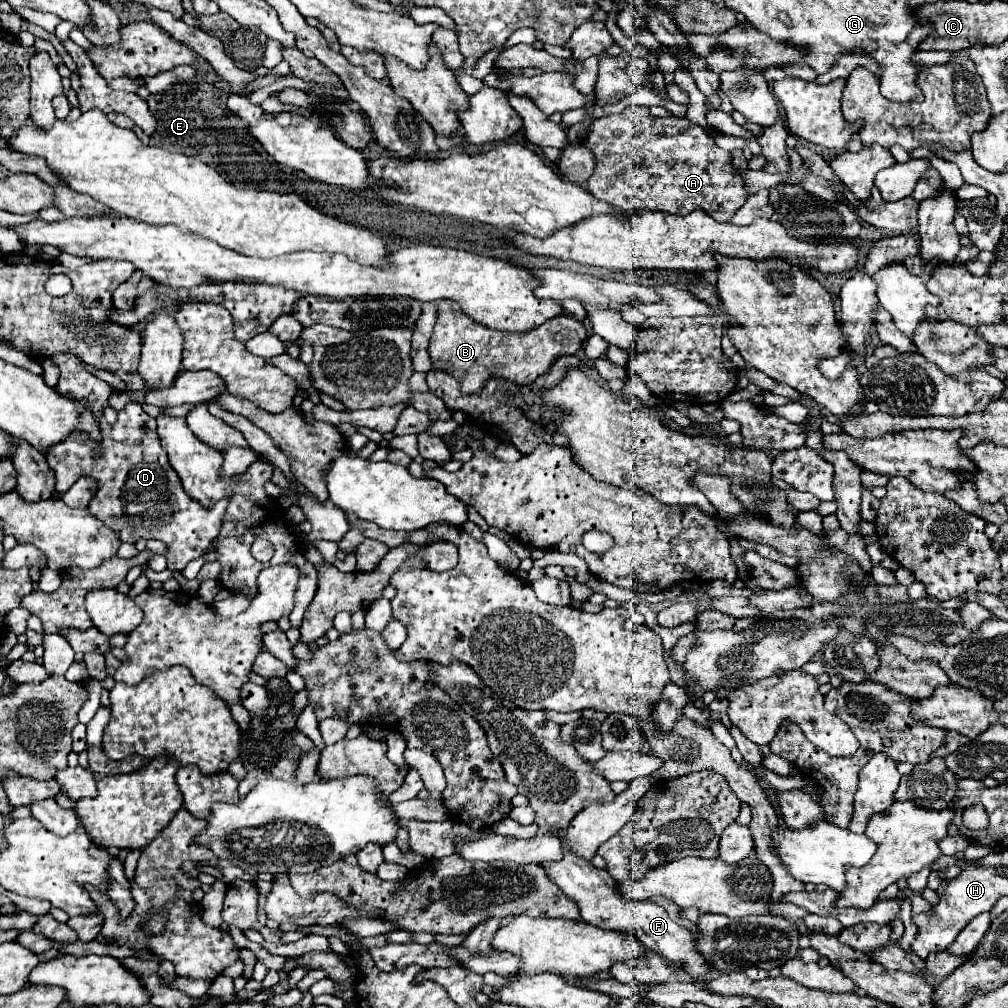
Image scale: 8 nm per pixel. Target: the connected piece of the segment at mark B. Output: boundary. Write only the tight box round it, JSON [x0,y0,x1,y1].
[429,301,587,393]

